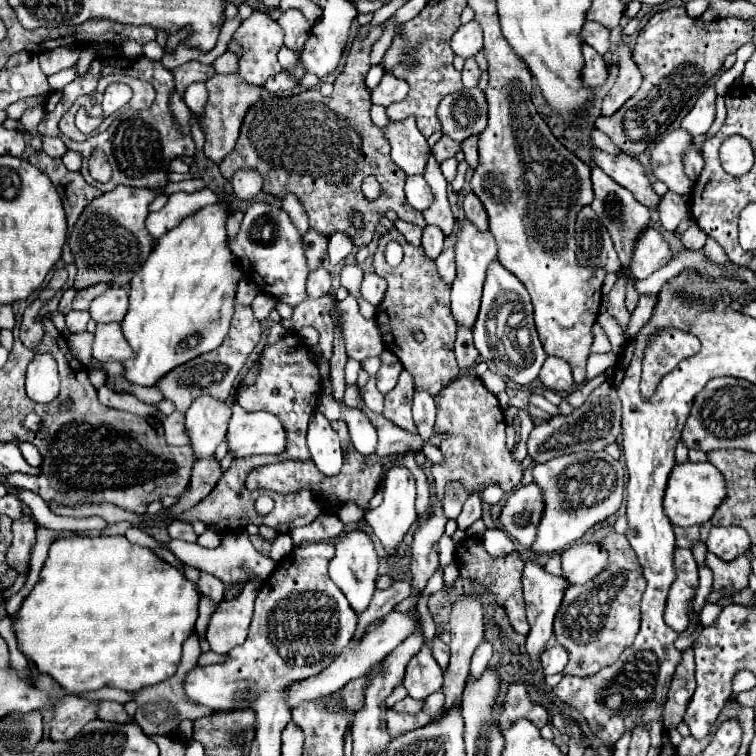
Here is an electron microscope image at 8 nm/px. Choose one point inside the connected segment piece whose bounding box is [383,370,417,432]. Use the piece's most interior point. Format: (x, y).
(398, 402)

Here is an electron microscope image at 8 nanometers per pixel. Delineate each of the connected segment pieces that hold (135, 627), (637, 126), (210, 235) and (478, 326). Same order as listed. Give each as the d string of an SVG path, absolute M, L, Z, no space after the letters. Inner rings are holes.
M73 536L51 544L39 582L23 600L13 628L19 650L29 656L41 672L53 676L67 692L99 690L103 686L137 692L177 672L181 644L195 632L199 618L197 604L199 592L195 582L149 548L131 544L125 536Z
M667 8L651 16L639 32L633 54L643 74L641 88L613 116L599 116L595 128L611 138L611 142L627 154L641 154L651 142L661 138L685 104L723 68L723 60L739 46L751 42L753 32L739 18L721 18L703 22L687 16L685 8Z
M221 194L215 204L183 218L179 226L157 238L151 256L133 276L129 312L121 322L135 352L123 362L129 382L153 386L175 366L219 348L227 338L235 290L243 278L235 254L227 248L227 220L231 216L231 200L227 198L229 194Z
M499 260L491 262L491 268L487 268L481 312L473 328L473 338L479 354L485 360L495 362L497 370L503 376L515 380L521 386L531 384L539 376L539 370L547 358L533 324L533 304L529 300L529 292L517 280L517 276L513 276L507 268L499 264ZM519 324L521 324L521 332L517 330Z

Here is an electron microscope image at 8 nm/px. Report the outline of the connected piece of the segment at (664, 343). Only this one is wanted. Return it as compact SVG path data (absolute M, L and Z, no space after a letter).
M661 328L647 342L643 356L643 376L641 376L641 394L649 398L655 392L657 382L675 368L685 356L697 352L699 338L683 332L679 328Z

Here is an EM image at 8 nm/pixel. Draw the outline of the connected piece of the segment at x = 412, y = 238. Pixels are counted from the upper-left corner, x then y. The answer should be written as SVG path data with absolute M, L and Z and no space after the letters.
M397 220L395 222L395 228L405 236L405 240L411 246L421 246L421 228L419 226L409 224L409 222L403 222L403 220Z

